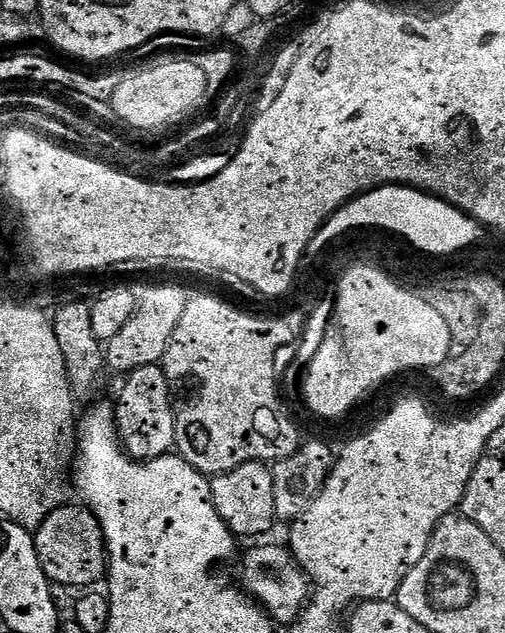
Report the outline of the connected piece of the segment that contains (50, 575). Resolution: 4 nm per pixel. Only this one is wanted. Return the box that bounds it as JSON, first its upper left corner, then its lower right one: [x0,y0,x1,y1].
[34,504,107,588]

